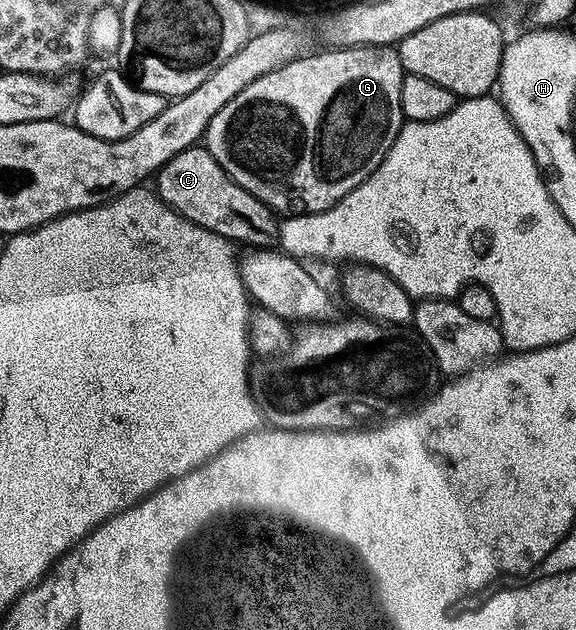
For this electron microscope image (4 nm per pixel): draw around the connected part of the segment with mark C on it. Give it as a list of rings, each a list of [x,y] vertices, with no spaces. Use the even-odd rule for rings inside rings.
[[[203,145],[187,147],[185,151],[178,153],[178,157],[170,157],[170,161],[166,161],[166,165],[162,165],[156,172],[154,182],[156,182],[154,190],[157,197],[171,211],[176,211],[182,217],[186,217],[186,221],[190,221],[202,229],[218,233],[233,244],[264,245],[269,242],[267,239],[275,240],[277,238],[278,219],[272,208],[266,206],[262,201],[258,201],[258,197],[246,193],[246,189],[242,189],[242,185],[238,185],[238,181],[230,178],[226,169],[222,169],[222,165],[218,161],[214,161],[208,148]]]

